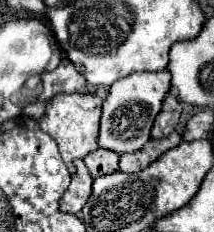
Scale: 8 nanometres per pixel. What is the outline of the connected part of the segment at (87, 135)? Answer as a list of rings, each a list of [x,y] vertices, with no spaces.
[[[59,93],[47,103],[45,113],[39,119],[39,125],[45,133],[49,133],[57,141],[59,153],[69,167],[73,167],[75,159],[83,159],[91,151],[99,149],[97,137],[99,137],[101,103],[103,101],[91,93]]]

